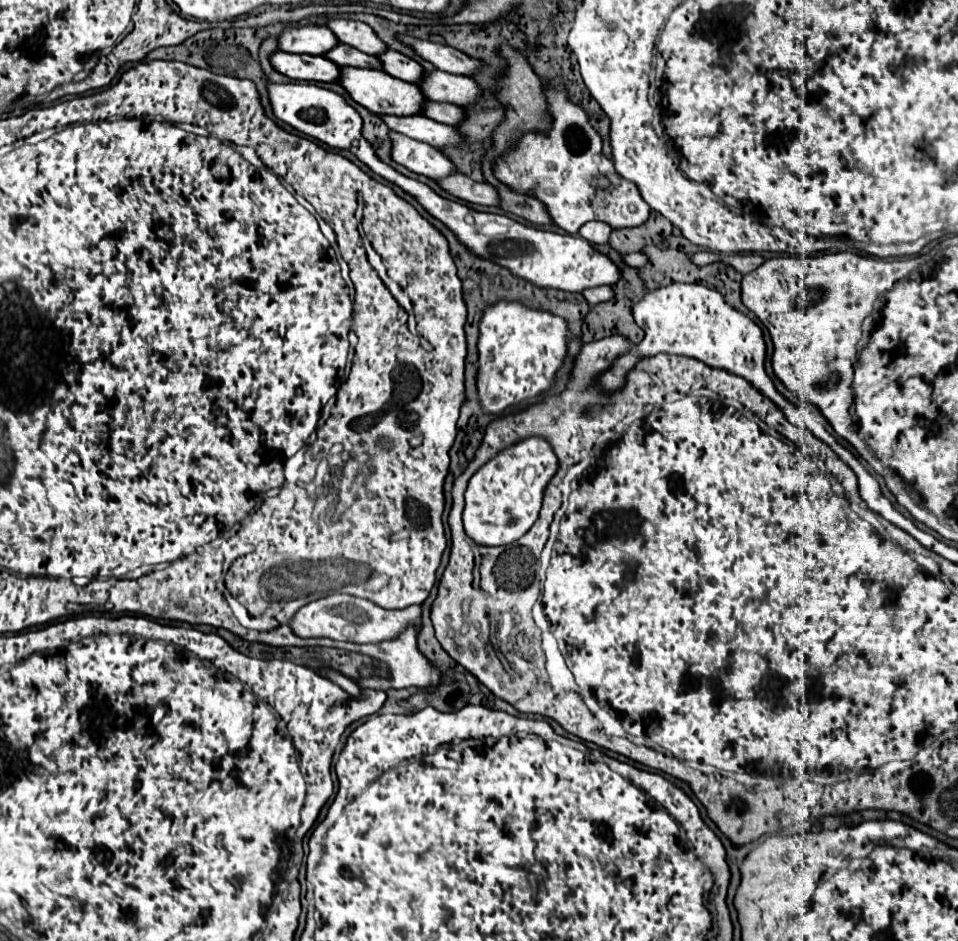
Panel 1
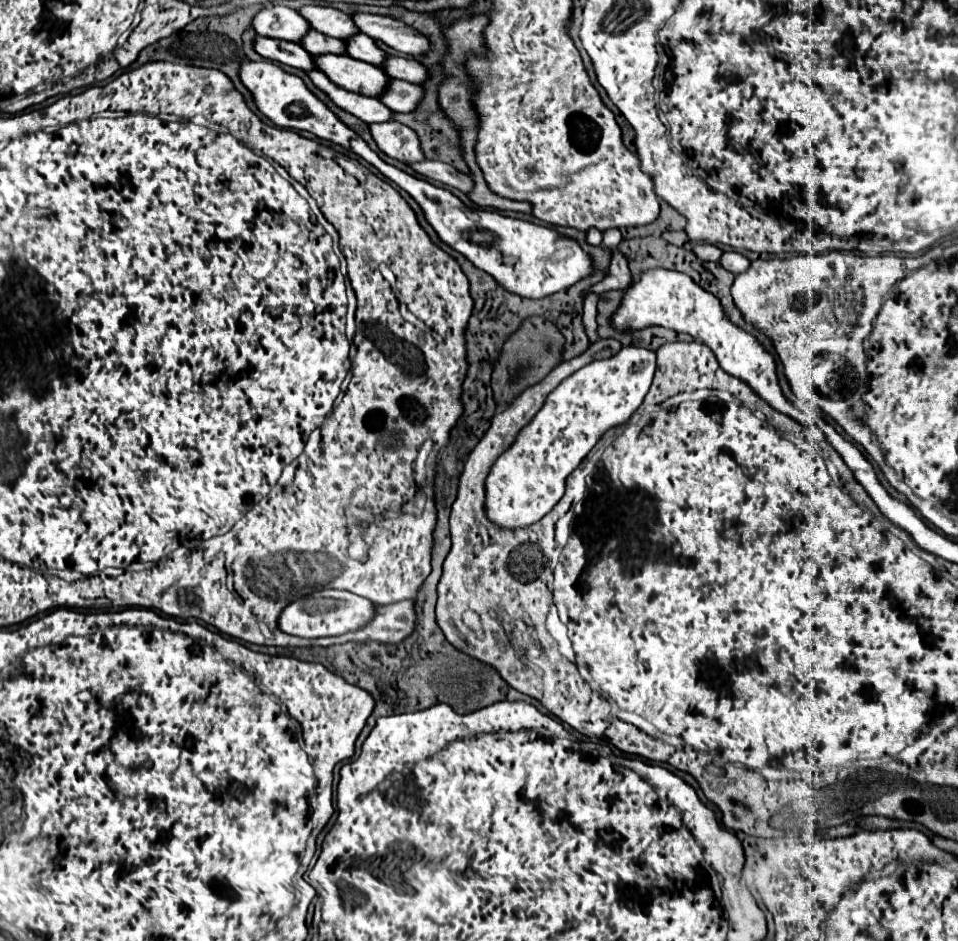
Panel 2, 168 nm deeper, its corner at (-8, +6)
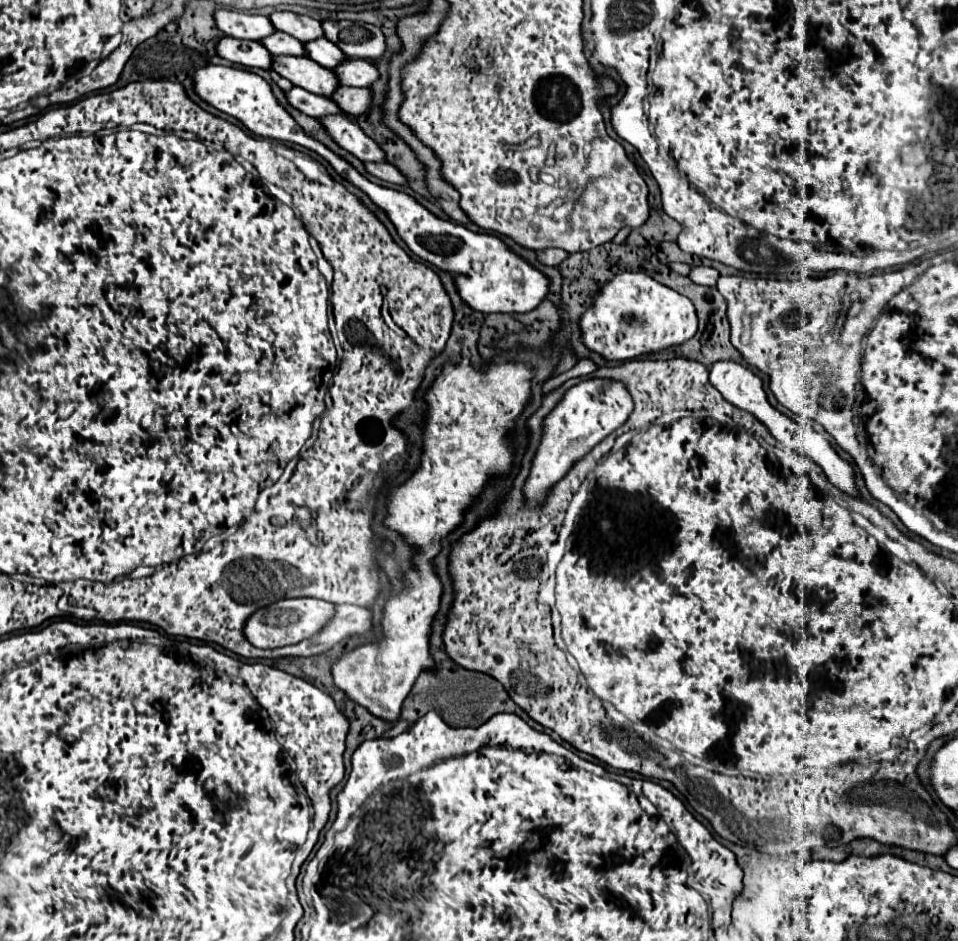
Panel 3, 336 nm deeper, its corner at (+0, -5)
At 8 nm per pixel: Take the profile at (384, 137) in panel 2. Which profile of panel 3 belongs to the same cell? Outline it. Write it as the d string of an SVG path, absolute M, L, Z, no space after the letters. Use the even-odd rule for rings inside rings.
M325 116L321 118L321 124L327 128L331 138L345 148L347 152L355 154L363 162L385 162L383 148L369 138L357 124L349 122L343 116Z

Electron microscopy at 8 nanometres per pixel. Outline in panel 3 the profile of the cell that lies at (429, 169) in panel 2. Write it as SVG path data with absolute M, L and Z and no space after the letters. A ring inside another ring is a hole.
M367 162L365 168L367 168L367 172L371 172L373 176L377 176L377 178L381 178L385 182L393 182L393 184L407 184L409 182L405 178L405 174L401 174L399 168L395 168L393 164L387 164L387 162L383 162L383 164Z

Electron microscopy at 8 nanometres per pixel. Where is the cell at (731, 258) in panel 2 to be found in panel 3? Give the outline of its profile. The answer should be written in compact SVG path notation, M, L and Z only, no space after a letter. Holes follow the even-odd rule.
M697 266L697 268L693 268L689 278L697 284L703 284L703 286L715 286L719 272L715 268L709 268L709 266Z

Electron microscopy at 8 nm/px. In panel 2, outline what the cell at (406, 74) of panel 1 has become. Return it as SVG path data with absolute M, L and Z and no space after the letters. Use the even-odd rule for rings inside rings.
M363 33L351 35L349 39L345 39L345 53L353 59L359 59L359 61L365 61L365 63L371 63L377 67L385 59L385 53L375 45L375 41Z

